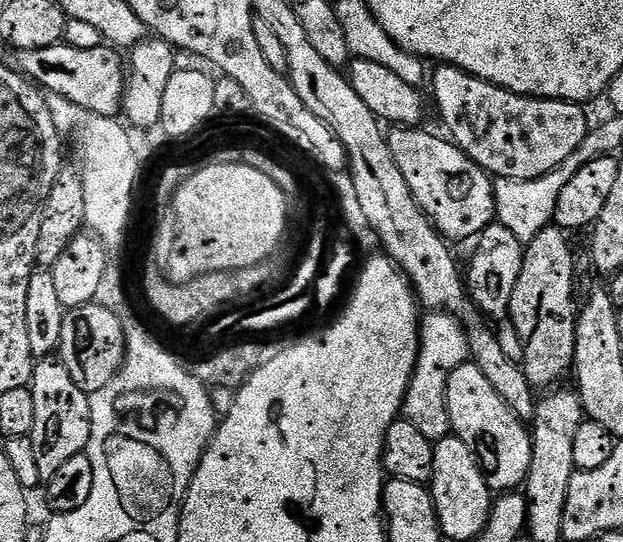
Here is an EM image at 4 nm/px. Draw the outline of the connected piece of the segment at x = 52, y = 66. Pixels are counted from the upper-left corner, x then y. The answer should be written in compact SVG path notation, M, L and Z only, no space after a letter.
M60 43L40 49L22 50L18 54L20 65L18 68L36 86L45 85L48 92L64 96L93 113L112 117L120 112L124 98L125 61L118 55L120 56L114 48L106 44L97 45L92 49L78 49Z

